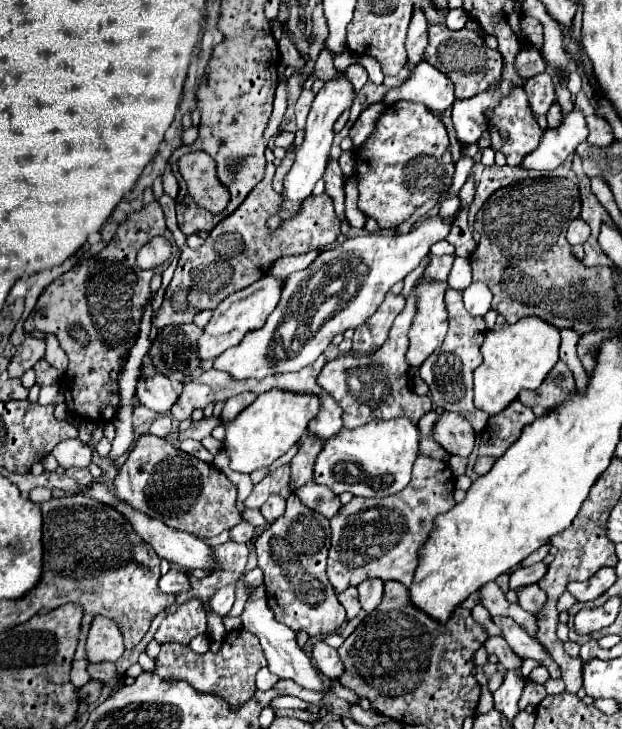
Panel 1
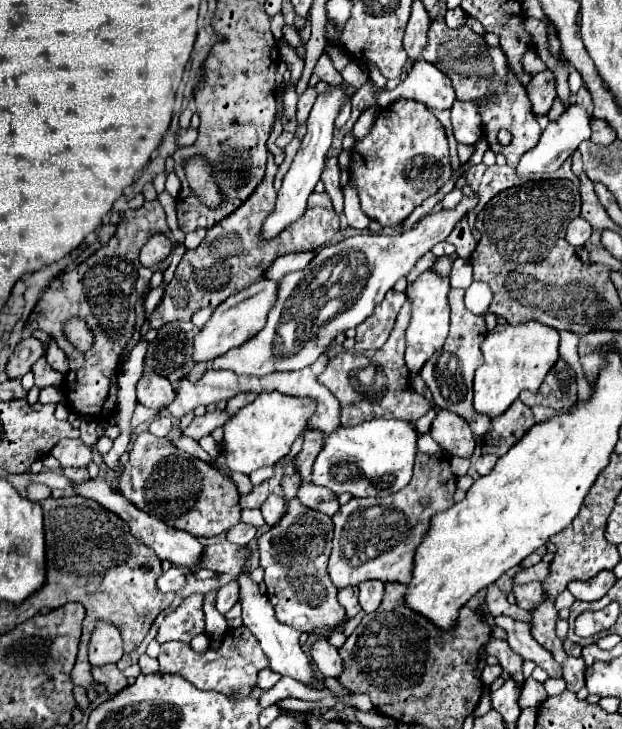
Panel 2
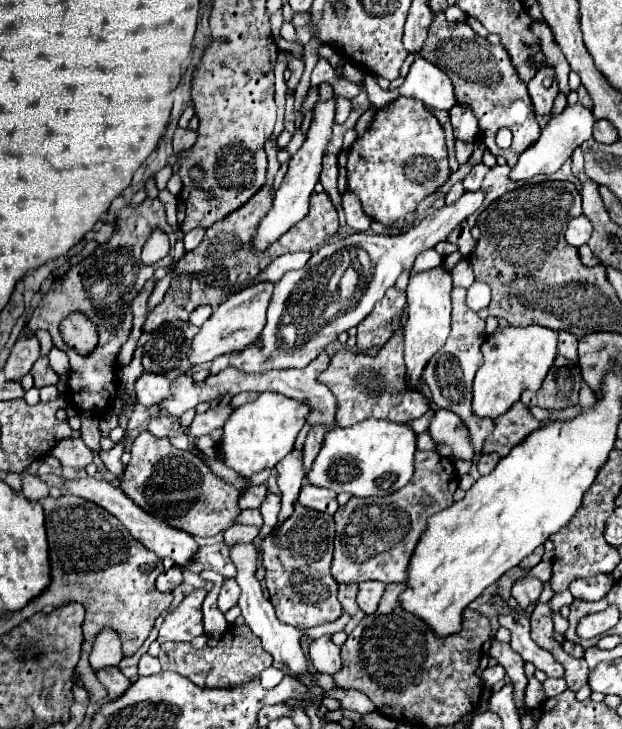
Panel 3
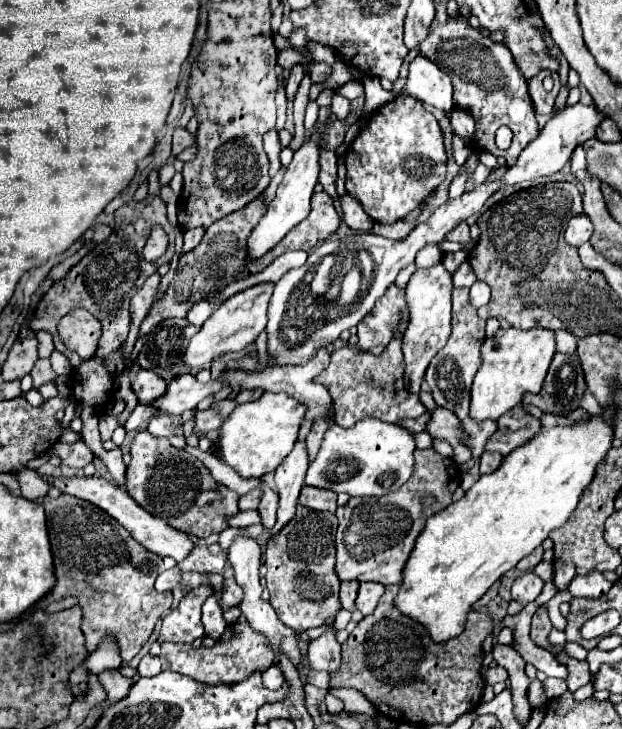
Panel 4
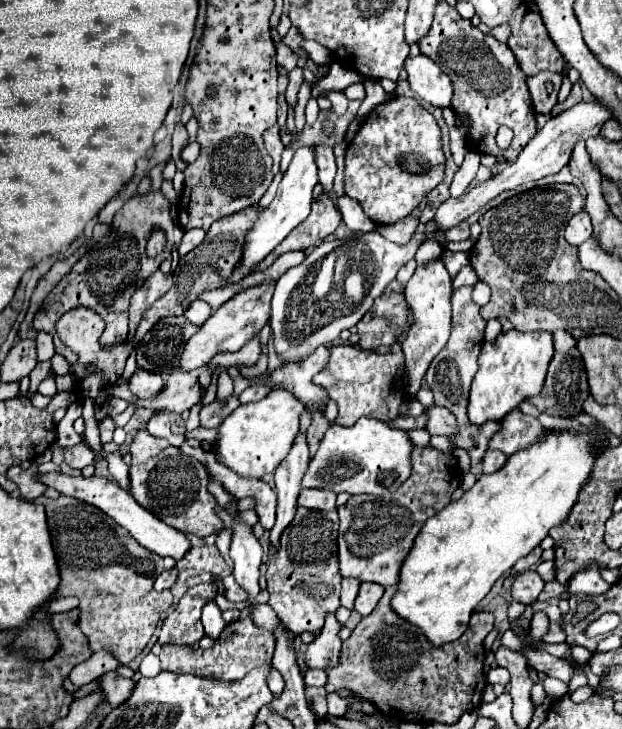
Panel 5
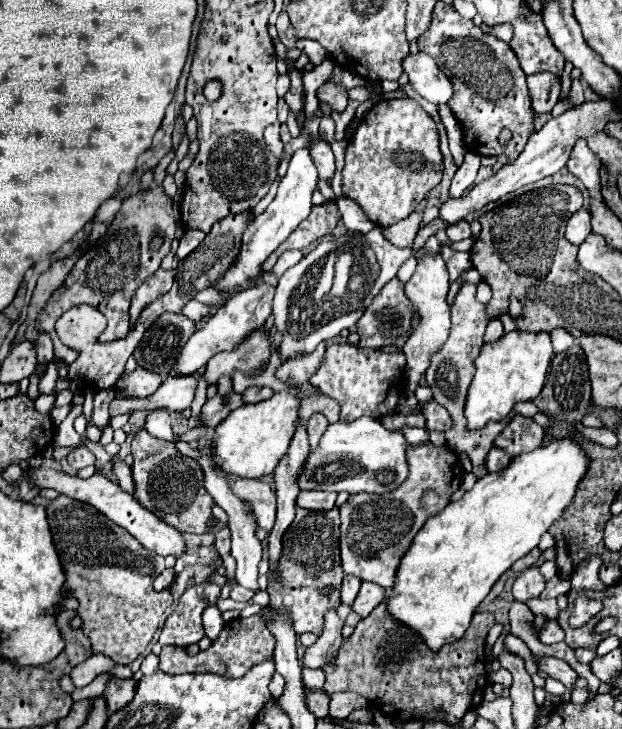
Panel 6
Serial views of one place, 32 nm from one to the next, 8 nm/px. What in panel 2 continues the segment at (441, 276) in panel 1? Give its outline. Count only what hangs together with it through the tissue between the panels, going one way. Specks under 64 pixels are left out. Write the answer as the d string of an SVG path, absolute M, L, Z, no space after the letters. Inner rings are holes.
M440 256L440 258L436 258L434 266L430 268L430 272L436 272L436 274L440 274L440 276L448 276L450 270L452 270L452 258L450 258L450 256Z

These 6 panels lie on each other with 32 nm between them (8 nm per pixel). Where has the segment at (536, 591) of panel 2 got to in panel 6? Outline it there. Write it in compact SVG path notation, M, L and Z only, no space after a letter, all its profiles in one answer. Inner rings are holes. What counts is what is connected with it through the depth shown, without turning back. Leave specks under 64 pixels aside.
M528 568L526 572L522 572L516 578L516 582L512 586L512 596L518 602L528 602L528 600L540 596L540 592L544 590L544 584L546 584L546 580L538 572L538 568Z

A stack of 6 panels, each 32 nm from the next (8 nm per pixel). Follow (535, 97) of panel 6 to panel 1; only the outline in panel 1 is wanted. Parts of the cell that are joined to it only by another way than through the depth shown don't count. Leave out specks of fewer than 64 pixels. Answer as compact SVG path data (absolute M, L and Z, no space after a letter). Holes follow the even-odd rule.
M548 70L528 78L524 90L528 94L528 102L534 114L546 114L550 110L554 102L554 80Z

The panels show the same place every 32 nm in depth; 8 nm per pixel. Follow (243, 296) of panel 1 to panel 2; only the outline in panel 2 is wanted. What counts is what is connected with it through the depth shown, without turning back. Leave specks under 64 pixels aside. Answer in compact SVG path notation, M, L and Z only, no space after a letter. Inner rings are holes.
M260 278L256 284L232 294L228 300L224 300L212 314L212 318L204 324L200 334L194 340L194 360L196 362L208 362L218 358L220 354L228 352L230 348L240 346L248 336L254 336L260 332L266 324L266 316L272 310L272 304L278 296L278 282L270 278Z

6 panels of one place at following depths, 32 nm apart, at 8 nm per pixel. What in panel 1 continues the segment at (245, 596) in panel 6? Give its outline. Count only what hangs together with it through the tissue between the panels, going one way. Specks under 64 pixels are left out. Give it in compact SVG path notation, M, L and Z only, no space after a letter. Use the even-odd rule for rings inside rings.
M234 584L220 588L208 602L210 612L218 614L218 616L226 616L230 612L232 604L234 604Z

